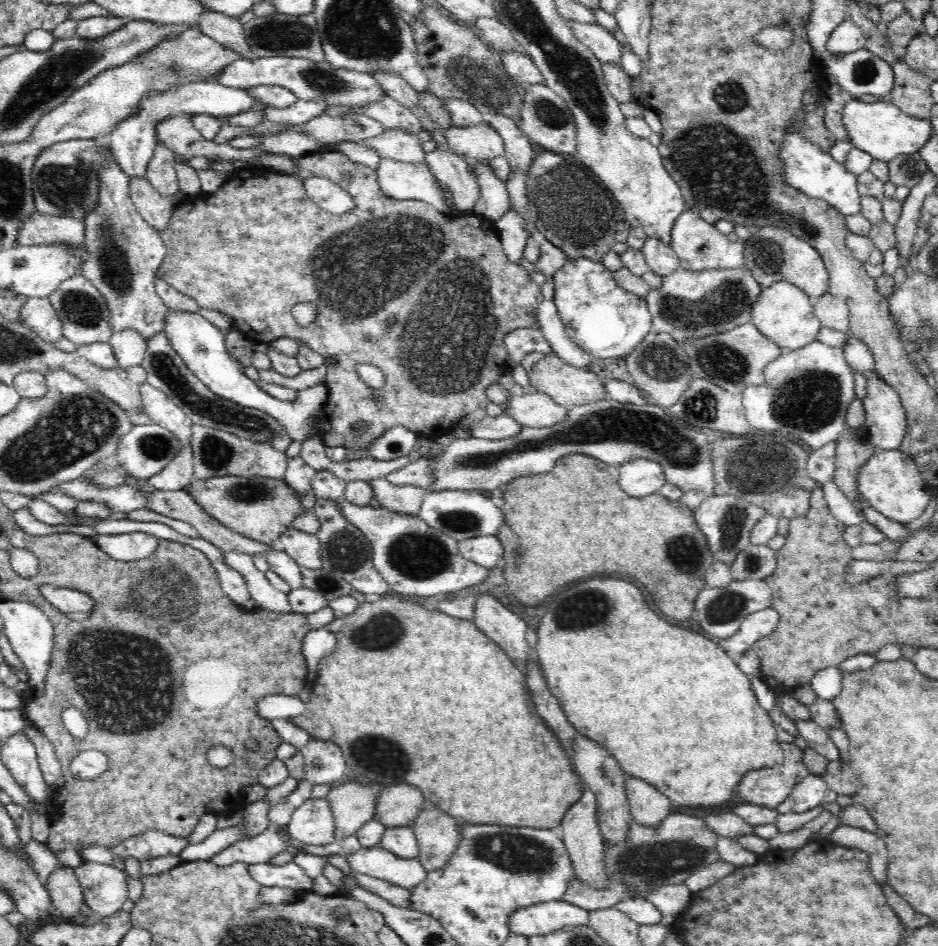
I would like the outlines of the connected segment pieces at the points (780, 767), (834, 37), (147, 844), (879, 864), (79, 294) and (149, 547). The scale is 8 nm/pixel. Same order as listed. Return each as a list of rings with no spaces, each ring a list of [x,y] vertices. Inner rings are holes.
[[[780,743],[784,761],[773,768],[749,771],[736,790],[744,803],[776,809],[810,770],[803,762],[803,751],[790,743]]]
[[[845,19],[835,22],[826,33],[822,50],[832,55],[853,53],[865,48],[865,36],[862,29],[854,21]]]
[[[151,830],[126,838],[110,849],[120,858],[133,856],[143,861],[159,856],[179,855],[187,844],[189,845],[187,837],[178,838],[162,831]]]
[[[844,824],[838,825],[828,834],[828,839],[834,844],[867,852],[870,856],[869,864],[872,877],[878,885],[884,885],[887,878],[886,870],[888,870],[888,850],[876,834]]]
[[[82,274],[66,280],[49,300],[63,323],[64,338],[77,347],[93,343],[109,343],[113,329],[107,301],[94,284]]]
[[[132,531],[122,534],[98,534],[94,543],[110,558],[122,562],[140,560],[156,552],[159,539],[147,532]]]

